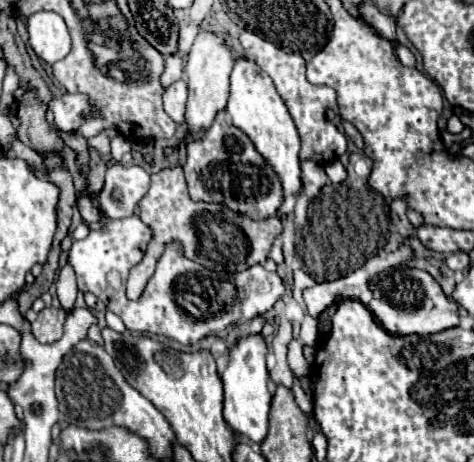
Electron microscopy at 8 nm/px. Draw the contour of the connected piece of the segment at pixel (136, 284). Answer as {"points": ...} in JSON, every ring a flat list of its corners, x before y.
{"points":[[170,165,152,175,152,185,148,193,138,203,138,217,150,227,152,239,148,243,148,251,141,263,136,265,129,273,126,295,130,299,138,299,142,289,146,287,148,279,154,273,154,265,160,259,164,247,168,243,180,243,182,253,208,267,210,271,244,271,256,263,264,263,268,259,272,241,282,233,280,217,268,217,262,221,248,219,248,215,238,215,220,205,220,203,200,203,188,195,188,185,184,179,184,171,178,165]]}

